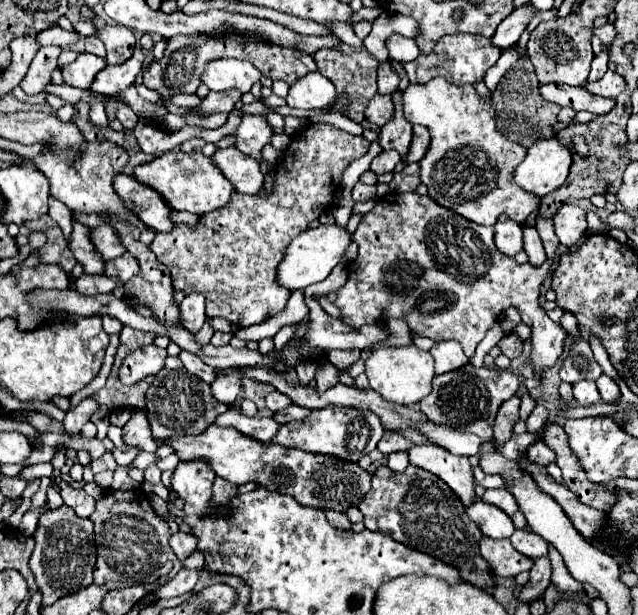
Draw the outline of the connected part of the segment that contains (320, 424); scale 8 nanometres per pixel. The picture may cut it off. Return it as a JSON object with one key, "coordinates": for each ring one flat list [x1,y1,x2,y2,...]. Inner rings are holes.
{"coordinates":[[326,406,312,410,312,414,300,422,288,422,280,428,280,432,272,438,276,444,302,448,306,452,326,452,340,456,342,460,360,460,370,454,384,434,384,426,380,418,372,410,358,410,348,406]]}

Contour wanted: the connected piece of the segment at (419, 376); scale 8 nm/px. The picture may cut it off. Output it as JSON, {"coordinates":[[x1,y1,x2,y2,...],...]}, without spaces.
{"coordinates":[[416,346,380,348,380,350,372,352,372,356,366,360,366,374,370,380,370,388,376,390,386,402,414,406,432,392,434,360,432,360,430,352,424,352]]}

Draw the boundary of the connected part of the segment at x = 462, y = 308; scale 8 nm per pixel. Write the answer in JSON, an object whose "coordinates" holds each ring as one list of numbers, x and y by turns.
{"coordinates":[[418,192,386,194,378,198,376,208,364,214,364,220,352,234,354,242,358,244,358,256,348,264,348,280,336,292,338,298,334,306,340,308,340,320,348,326,380,326,386,324,390,318,398,318,410,326,410,332,414,336,428,336,434,342,460,342,468,358,472,358,476,346,482,342,482,338,500,318,500,314,514,306,520,312,522,322,526,322,532,328,532,360,536,364,534,376,542,378,542,374,560,358,568,334,560,324,554,324,548,318,546,310,540,306,540,288,552,268,558,250,558,240,552,230,552,218,537,217,536,228,545,248,546,262,542,266,518,264,512,256,496,252,494,226,474,224,468,218,452,212,450,208,436,204,430,196,420,196]]}

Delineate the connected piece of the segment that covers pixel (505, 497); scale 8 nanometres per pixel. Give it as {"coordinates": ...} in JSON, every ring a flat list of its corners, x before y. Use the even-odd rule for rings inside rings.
{"coordinates":[[506,488,486,490,486,492,484,492,484,496,482,496,482,500,484,500,486,504,498,506,498,508,500,508,500,510,504,510,508,516,512,516,512,514,518,510,518,504,516,504,516,500,514,500,512,492,510,492,510,490,506,490]]}

